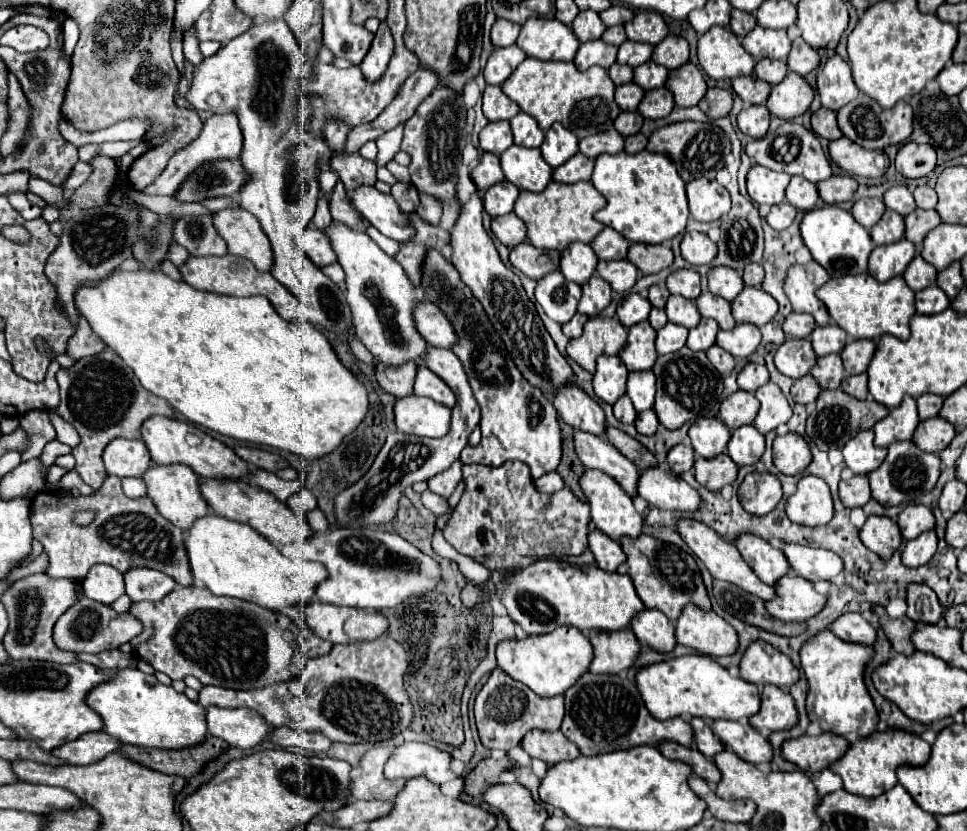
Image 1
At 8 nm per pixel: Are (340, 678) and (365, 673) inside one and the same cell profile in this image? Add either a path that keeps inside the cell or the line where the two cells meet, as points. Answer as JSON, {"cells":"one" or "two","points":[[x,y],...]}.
{"cells":"one","points":[[353,674]]}

